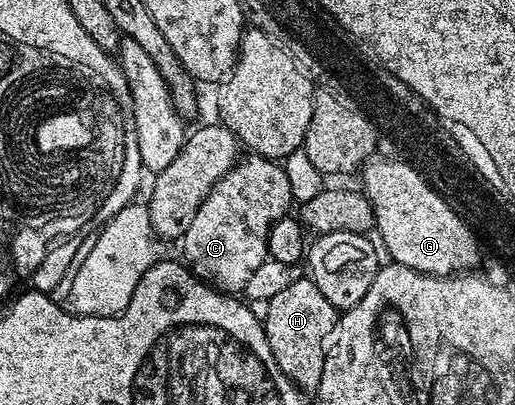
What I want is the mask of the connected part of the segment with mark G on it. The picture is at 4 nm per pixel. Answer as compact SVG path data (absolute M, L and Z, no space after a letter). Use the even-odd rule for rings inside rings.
M373 158L369 164L361 166L361 174L360 191L366 196L369 211L372 213L373 227L378 227L378 236L382 239L387 254L390 255L387 257L393 263L403 264L429 276L462 274L473 269L470 267L478 260L479 241L471 225L454 212L449 199L445 195L442 197L440 194L442 192L434 187L415 165L401 159Z

